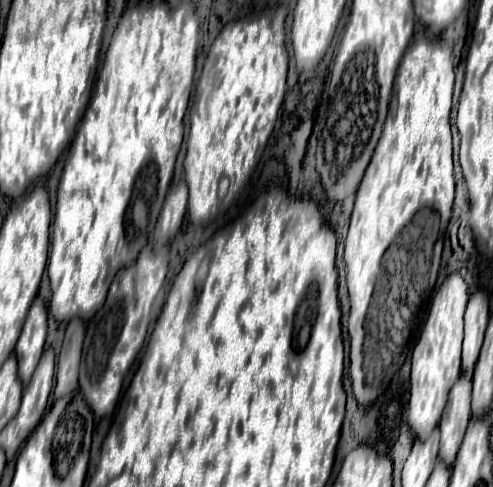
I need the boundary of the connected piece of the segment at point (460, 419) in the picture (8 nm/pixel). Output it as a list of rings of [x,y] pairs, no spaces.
[[[462,374],[458,382],[452,386],[448,404],[444,408],[444,416],[440,422],[440,460],[452,468],[454,456],[462,444],[462,436],[466,434],[466,424],[470,422],[470,390],[472,378]]]

